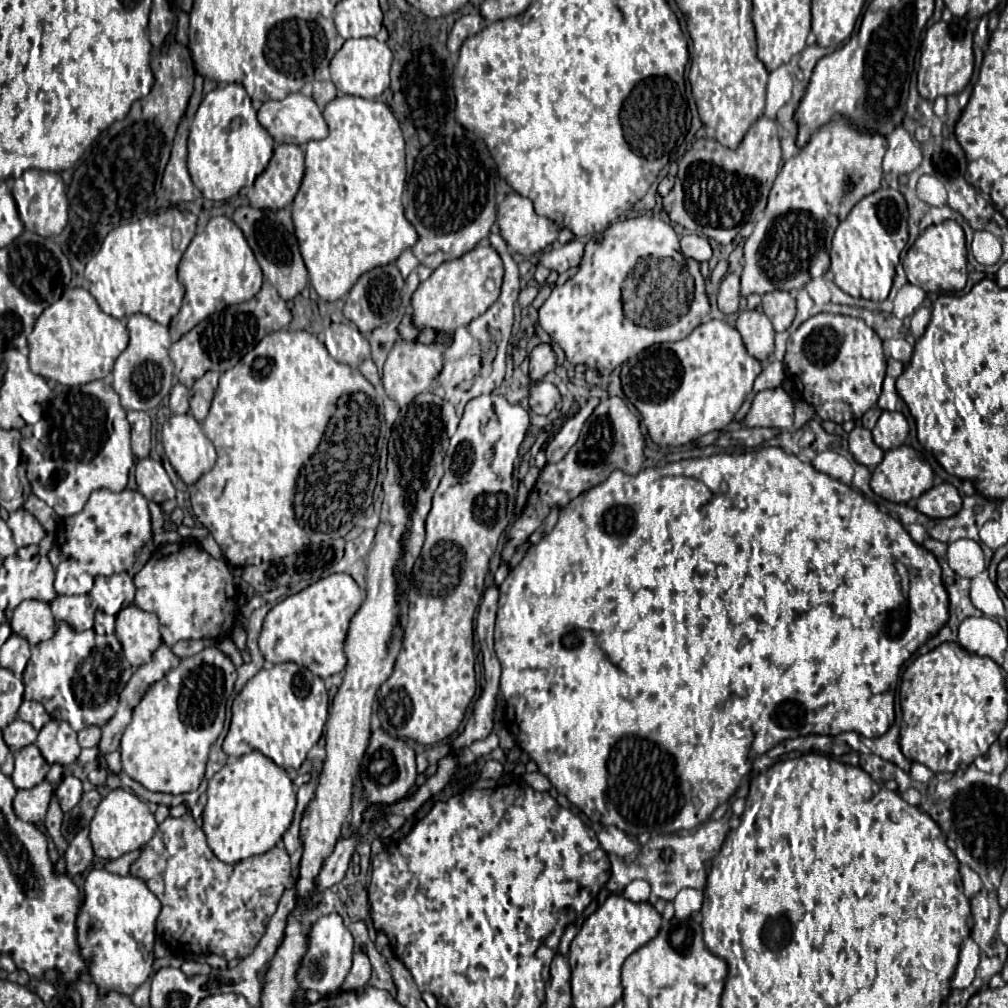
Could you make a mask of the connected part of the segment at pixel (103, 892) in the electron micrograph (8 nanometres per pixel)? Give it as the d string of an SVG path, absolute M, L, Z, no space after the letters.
M93 869L85 879L85 901L79 911L77 939L85 959L91 961L89 975L101 993L119 991L133 995L149 979L153 965L155 921L161 911L159 899L149 891L143 879L117 875L105 869Z

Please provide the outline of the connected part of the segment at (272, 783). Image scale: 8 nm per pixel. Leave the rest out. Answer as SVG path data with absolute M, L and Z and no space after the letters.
M259 751L229 761L209 781L207 805L203 811L203 831L211 851L223 863L261 855L281 841L295 813L295 787L285 769L271 763Z

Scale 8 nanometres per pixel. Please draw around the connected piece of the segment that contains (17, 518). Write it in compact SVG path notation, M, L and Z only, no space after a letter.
M23 507L9 515L7 525L9 525L11 533L13 533L13 539L15 539L17 547L37 545L45 537L43 525L27 509L23 509Z

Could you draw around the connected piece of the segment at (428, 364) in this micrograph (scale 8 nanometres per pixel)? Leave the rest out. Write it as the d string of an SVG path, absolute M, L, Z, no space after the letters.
M397 339L397 343L393 345L385 367L383 367L383 387L385 393L399 401L401 405L407 405L413 401L413 397L417 397L419 393L427 391L431 387L431 383L437 379L437 375L443 371L443 353L445 353L445 345L443 343L419 343L419 341L405 341L405 339Z

